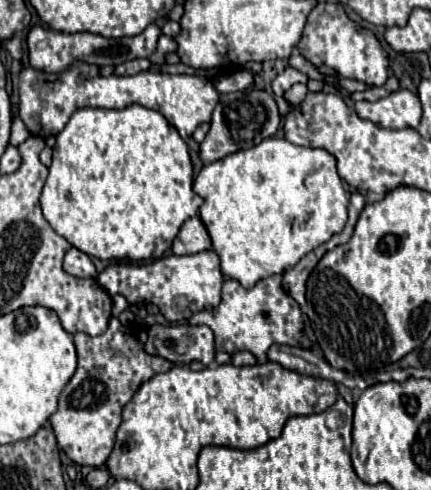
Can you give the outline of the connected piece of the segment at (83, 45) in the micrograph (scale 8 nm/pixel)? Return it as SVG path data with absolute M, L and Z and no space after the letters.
M157 24L147 26L147 30L143 30L143 34L135 36L135 38L117 38L117 40L115 38L103 38L103 36L91 34L91 32L63 34L63 32L45 30L41 26L35 26L27 36L29 62L31 62L31 66L35 66L37 70L43 70L43 72L65 70L75 60L83 60L83 62L97 64L97 66L117 66L117 64L123 64L127 60L149 58L157 48L159 36L161 36L161 28L157 28Z

